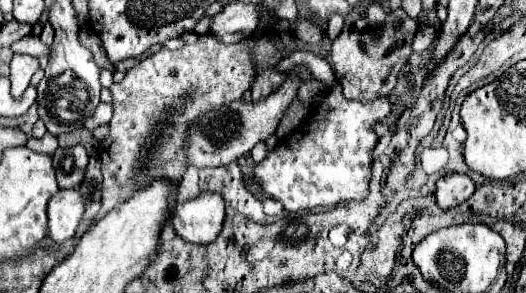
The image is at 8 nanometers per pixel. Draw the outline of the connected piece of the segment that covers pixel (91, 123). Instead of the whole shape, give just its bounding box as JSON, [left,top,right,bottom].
[84,103,112,131]

